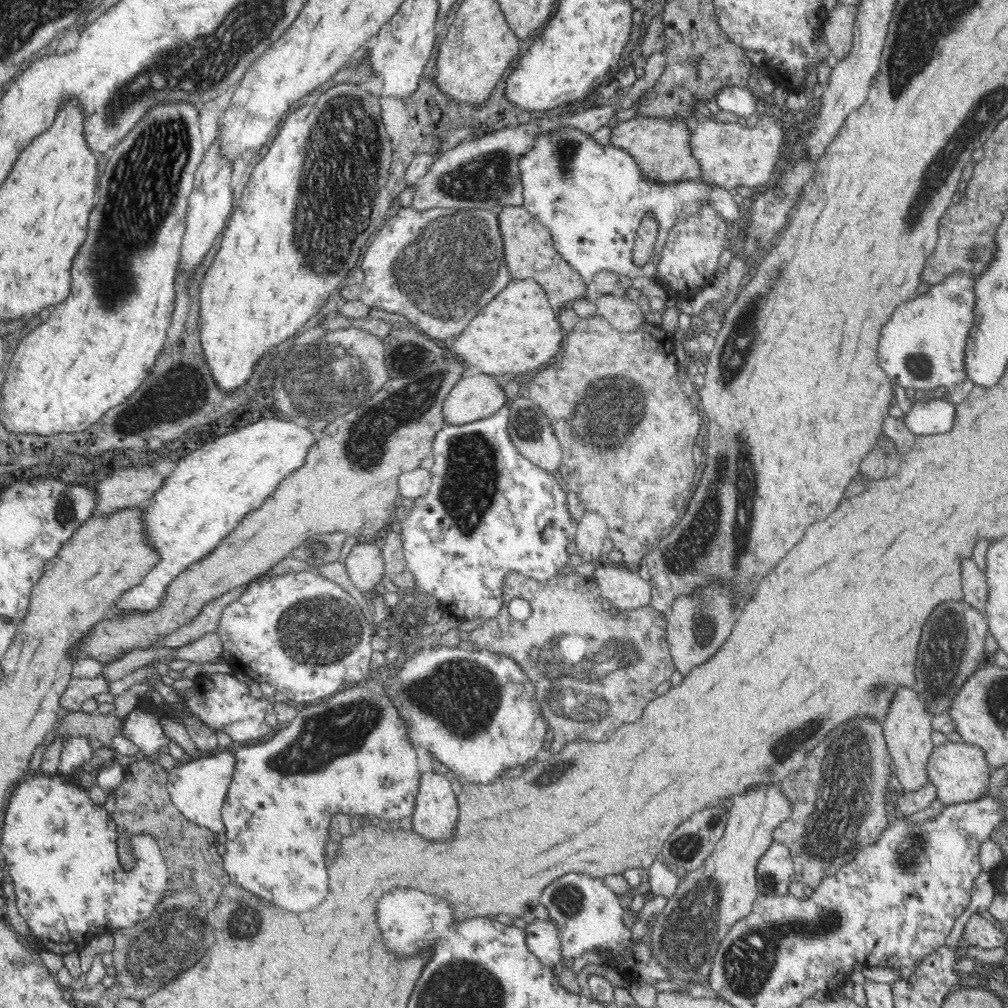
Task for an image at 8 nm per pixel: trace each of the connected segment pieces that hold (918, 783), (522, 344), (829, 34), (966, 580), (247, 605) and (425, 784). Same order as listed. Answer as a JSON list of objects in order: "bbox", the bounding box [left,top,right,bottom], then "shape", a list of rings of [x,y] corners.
[{"bbox":[882,686,935,792],"shape":[[[900,686],[889,706],[885,719],[882,722],[882,732],[888,753],[892,757],[892,772],[894,772],[904,792],[916,792],[922,788],[927,780],[927,760],[935,749],[930,739],[932,734],[932,718],[934,714],[924,709],[924,703],[918,697],[918,691],[913,687]]]},{"bbox":[450,279,563,375],"shape":[[[511,279],[511,281],[468,324],[464,332],[451,342],[450,352],[458,354],[473,371],[487,375],[528,374],[548,367],[560,354],[563,330],[557,319],[557,310],[551,307],[545,290],[534,279]]]},{"bbox":[822,4,857,60],"shape":[[[837,4],[826,12],[826,18],[822,22],[824,40],[838,60],[851,52],[856,10],[857,5]]]},{"bbox":[961,558,988,614],"shape":[[[970,558],[961,562],[961,587],[963,588],[964,599],[968,605],[977,608],[984,614],[986,600],[988,600],[988,589],[985,573],[978,568]]]},{"bbox":[216,570,373,706],"shape":[[[317,570],[314,571],[302,571],[302,572],[290,572],[290,574],[280,574],[280,576],[270,576],[270,579],[265,575],[257,577],[246,585],[246,590],[242,592],[242,596],[236,600],[236,602],[230,602],[224,610],[222,610],[222,616],[220,616],[220,622],[218,622],[218,628],[216,628],[219,636],[221,636],[221,642],[223,646],[223,660],[228,663],[228,666],[234,670],[234,672],[241,671],[244,675],[250,676],[255,679],[257,683],[268,683],[274,687],[277,692],[285,694],[290,703],[296,706],[315,704],[326,700],[338,692],[350,689],[358,684],[362,684],[370,674],[370,659],[372,656],[372,637],[373,630],[368,625],[362,609],[354,597],[349,593],[346,593],[340,585],[322,577]]]},{"bbox":[410,768,459,841],"shape":[[[423,768],[415,807],[410,816],[413,829],[431,841],[450,837],[459,817],[457,799],[449,777]]]}]

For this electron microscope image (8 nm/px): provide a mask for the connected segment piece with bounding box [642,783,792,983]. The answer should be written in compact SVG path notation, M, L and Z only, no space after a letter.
M764 783L732 798L732 808L726 812L728 822L713 851L704 858L698 869L682 872L684 878L680 878L681 882L675 896L668 899L667 906L651 919L650 932L642 939L645 945L651 948L660 965L668 969L669 976L677 983L681 980L700 982L708 979L721 941L736 922L750 915L752 906L760 894L756 879L760 856L774 842L774 830L780 826L780 822L784 822L792 814L792 803L780 789L780 783Z

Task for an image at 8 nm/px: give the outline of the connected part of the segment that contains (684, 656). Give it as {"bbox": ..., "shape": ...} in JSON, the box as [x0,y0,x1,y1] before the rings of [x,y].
{"bbox":[666,586,736,676],"shape":[[[708,586],[706,590],[698,587],[691,595],[680,595],[673,600],[673,605],[666,615],[666,638],[671,650],[671,657],[675,668],[686,676],[699,664],[706,662],[730,636],[734,628],[734,616],[736,616],[736,606],[734,606],[734,594],[732,590],[724,590],[722,586]]]}

